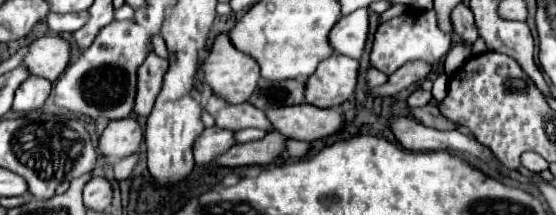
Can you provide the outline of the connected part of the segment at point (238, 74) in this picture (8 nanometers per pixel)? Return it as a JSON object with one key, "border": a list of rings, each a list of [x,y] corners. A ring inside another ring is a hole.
{"border":[[[218,33],[214,37],[214,45],[212,45],[210,53],[206,55],[206,59],[202,61],[200,73],[202,73],[202,83],[208,85],[214,95],[220,95],[222,99],[226,99],[226,103],[242,103],[242,101],[246,101],[252,95],[252,91],[254,91],[254,87],[258,85],[258,79],[260,79],[258,63],[252,57],[238,51],[230,43],[228,35],[224,35],[224,33]]]}

